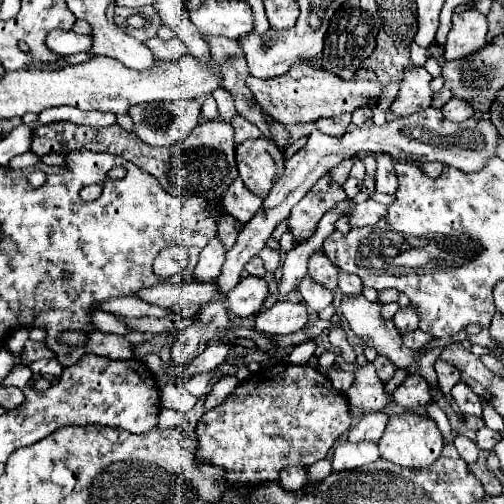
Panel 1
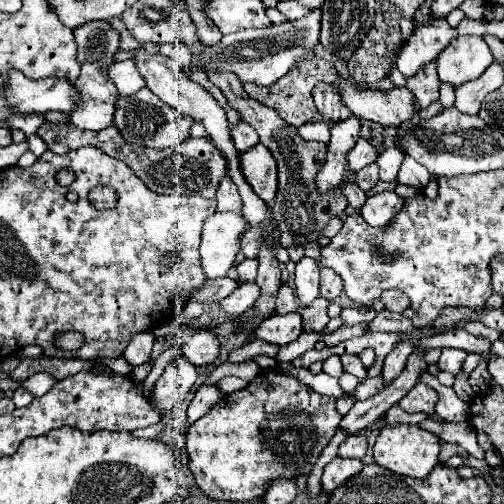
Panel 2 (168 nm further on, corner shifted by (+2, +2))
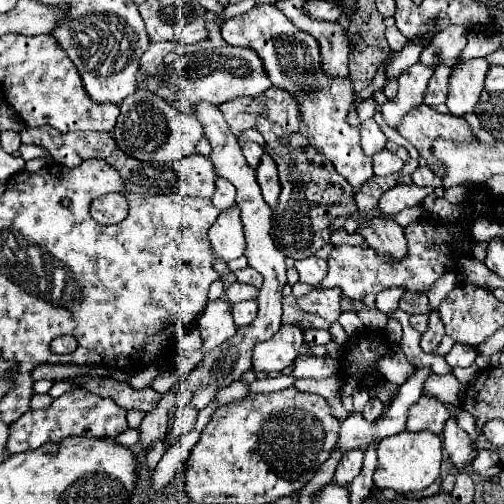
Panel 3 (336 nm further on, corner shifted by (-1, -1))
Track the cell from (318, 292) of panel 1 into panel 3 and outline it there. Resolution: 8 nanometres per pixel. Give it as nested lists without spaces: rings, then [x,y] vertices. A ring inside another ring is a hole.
[[[314,255],[306,257],[302,261],[296,261],[296,271],[300,275],[300,283],[318,285],[326,273],[326,259],[320,259]]]

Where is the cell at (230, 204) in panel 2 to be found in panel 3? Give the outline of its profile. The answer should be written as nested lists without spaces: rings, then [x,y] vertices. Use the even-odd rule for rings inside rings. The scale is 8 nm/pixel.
[[[216,177],[216,193],[212,197],[212,203],[220,211],[224,211],[224,209],[234,205],[234,197],[236,197],[236,189],[232,189],[232,183],[224,181],[222,177]]]

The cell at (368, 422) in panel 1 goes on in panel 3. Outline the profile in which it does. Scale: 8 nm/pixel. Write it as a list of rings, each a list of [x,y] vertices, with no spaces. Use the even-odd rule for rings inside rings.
[[[352,451],[352,453],[346,453],[338,467],[336,467],[336,473],[334,473],[334,479],[332,483],[338,485],[338,487],[348,487],[352,483],[352,479],[360,473],[362,469],[362,459],[364,459],[364,453],[360,451]]]

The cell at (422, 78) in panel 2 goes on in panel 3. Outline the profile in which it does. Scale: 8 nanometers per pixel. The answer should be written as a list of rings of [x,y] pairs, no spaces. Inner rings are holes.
[[[438,65],[434,69],[434,75],[430,79],[430,85],[428,85],[428,93],[424,97],[424,103],[430,105],[430,107],[436,107],[440,103],[446,103],[446,97],[448,97],[448,79],[452,75],[452,67],[446,67],[446,65]]]

